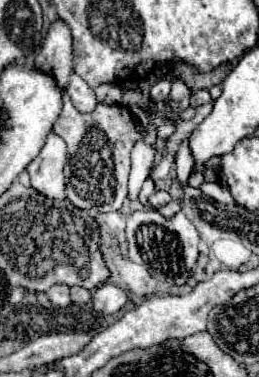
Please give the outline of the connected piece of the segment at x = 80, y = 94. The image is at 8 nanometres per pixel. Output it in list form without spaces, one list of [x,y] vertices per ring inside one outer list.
[[[70,74],[68,86],[66,86],[66,94],[70,96],[72,104],[80,110],[80,112],[92,112],[96,108],[96,96],[94,90],[76,74]]]

